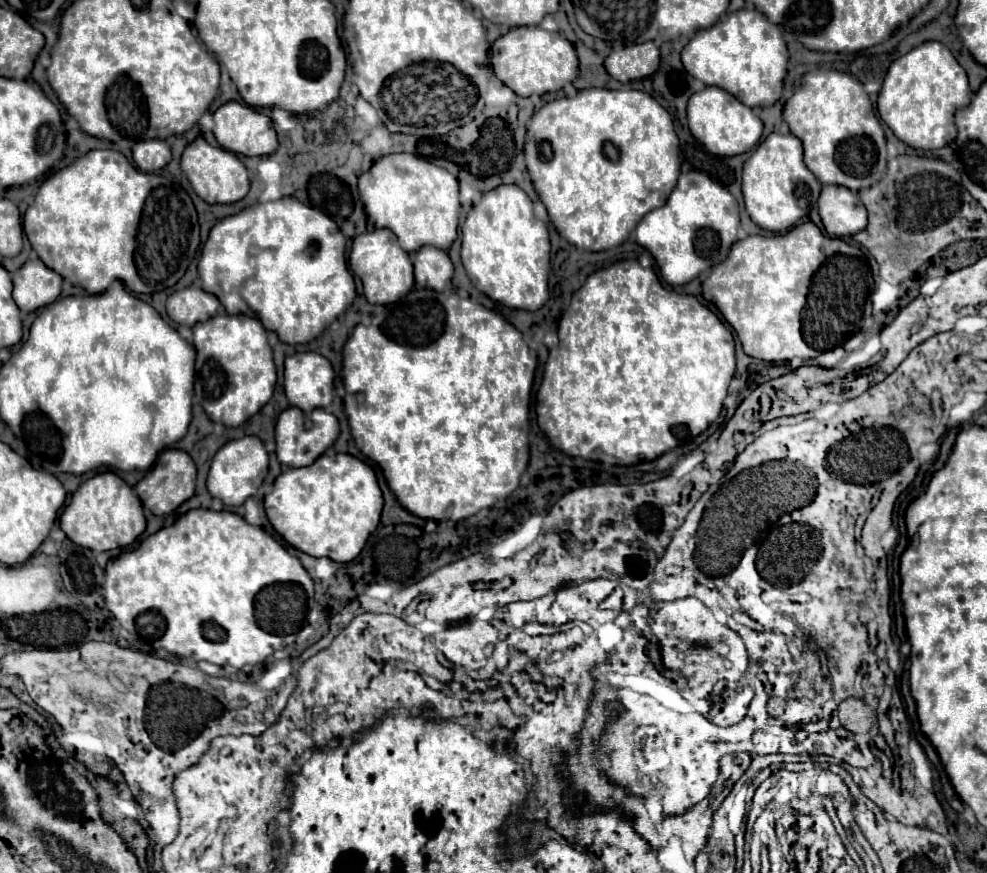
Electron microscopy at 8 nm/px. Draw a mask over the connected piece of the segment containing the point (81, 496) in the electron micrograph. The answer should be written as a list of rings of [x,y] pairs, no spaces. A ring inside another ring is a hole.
[[[112,471],[94,475],[84,481],[72,495],[70,505],[60,515],[60,527],[80,547],[92,551],[110,551],[116,547],[132,545],[146,529],[146,519],[140,499],[134,491]]]

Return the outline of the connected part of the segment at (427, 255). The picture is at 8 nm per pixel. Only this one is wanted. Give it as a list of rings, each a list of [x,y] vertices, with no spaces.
[[[422,247],[414,257],[414,277],[420,287],[444,291],[454,273],[452,261],[446,251],[436,247]]]

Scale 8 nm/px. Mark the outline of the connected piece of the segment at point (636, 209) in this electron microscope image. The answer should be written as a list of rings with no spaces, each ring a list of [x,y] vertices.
[[[584,89],[576,97],[548,101],[528,123],[526,167],[560,237],[584,251],[600,252],[626,241],[640,219],[664,205],[676,187],[683,156],[670,113],[648,93]]]

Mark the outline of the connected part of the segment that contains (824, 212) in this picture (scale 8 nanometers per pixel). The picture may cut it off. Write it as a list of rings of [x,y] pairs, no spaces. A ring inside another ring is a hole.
[[[826,185],[818,199],[818,211],[832,237],[846,237],[868,225],[868,213],[858,195],[840,185]]]

